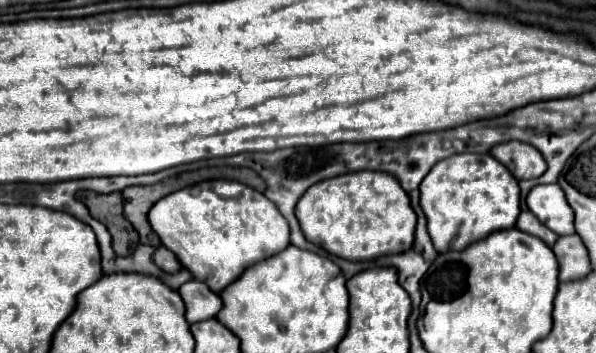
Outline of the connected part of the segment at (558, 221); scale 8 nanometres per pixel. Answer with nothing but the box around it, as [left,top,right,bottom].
[526,184,574,236]

